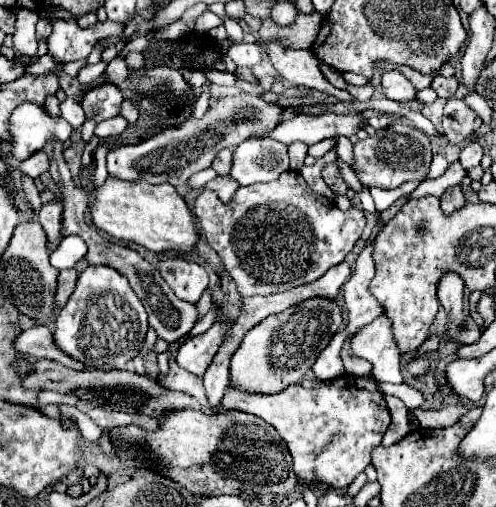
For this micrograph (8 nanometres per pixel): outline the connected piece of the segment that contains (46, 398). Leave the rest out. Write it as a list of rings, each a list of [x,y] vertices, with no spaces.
[[[38,392],[38,408],[46,406],[46,404],[76,404],[78,398],[74,396],[64,396],[64,394],[56,394],[56,392]]]

